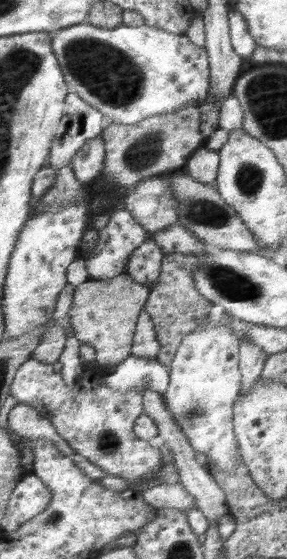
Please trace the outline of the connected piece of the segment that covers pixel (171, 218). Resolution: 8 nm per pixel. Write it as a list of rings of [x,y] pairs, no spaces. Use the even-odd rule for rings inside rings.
[[[166,174],[145,178],[122,203],[122,208],[132,212],[133,217],[151,233],[178,220],[179,202],[172,195]]]

